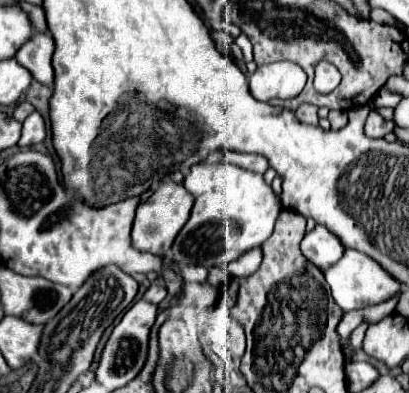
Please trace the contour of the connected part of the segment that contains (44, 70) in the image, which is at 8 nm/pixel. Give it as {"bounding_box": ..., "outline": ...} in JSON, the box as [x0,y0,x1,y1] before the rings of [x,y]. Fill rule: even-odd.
{"bounding_box":[16,34,54,86],"outline":[[[38,34],[30,44],[24,44],[16,60],[30,70],[30,74],[44,86],[54,84],[54,68],[52,68],[52,54],[54,54],[54,40],[52,36]]]}

